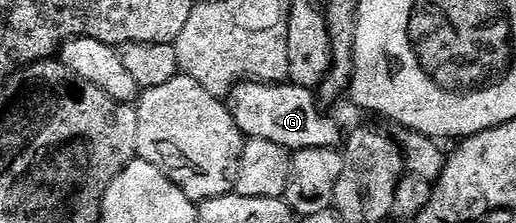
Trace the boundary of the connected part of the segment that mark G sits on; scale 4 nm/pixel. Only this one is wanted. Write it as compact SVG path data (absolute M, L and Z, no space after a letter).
M235 83L228 92L228 106L236 125L246 139L273 141L275 145L287 147L290 152L316 149L317 147L337 148L343 142L344 131L330 115L321 111L320 100L311 88L298 87L295 83Z

